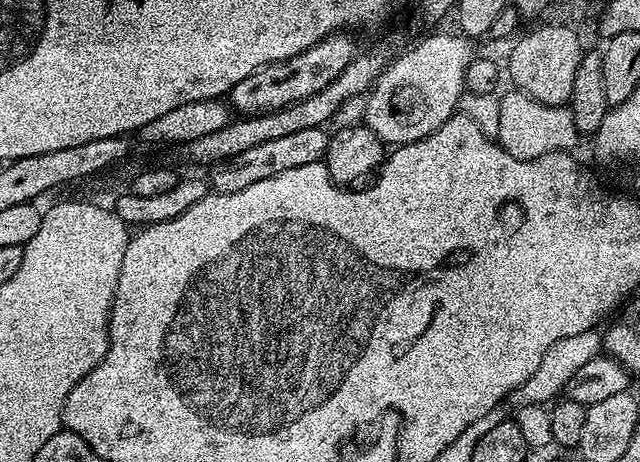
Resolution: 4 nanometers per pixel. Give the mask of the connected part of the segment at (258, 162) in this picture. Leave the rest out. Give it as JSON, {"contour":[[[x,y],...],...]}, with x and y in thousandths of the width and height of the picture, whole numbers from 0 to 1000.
{"contour":[[[506,277],[459,284],[456,292],[403,310],[386,327],[373,327],[373,335],[341,348],[325,368],[325,398],[334,418],[366,418],[380,413],[380,405],[392,405],[392,396],[405,396],[405,387],[423,387],[442,370],[455,370],[455,361],[480,361],[480,353],[506,351],[516,299],[516,290],[508,286]]]}

